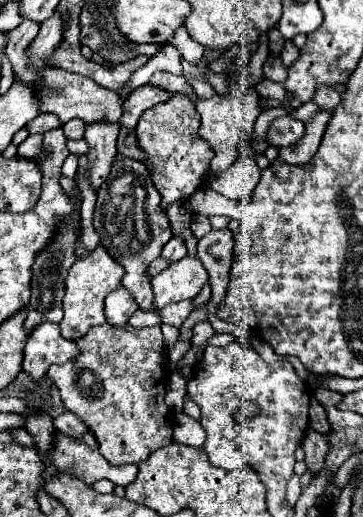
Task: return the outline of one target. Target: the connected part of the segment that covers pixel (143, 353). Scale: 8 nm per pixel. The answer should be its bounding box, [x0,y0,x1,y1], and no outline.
[46,324,174,464]

